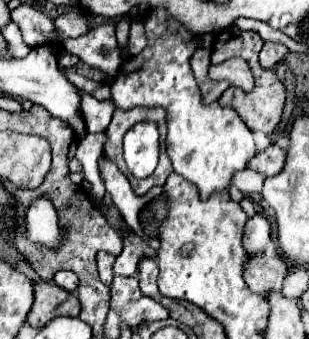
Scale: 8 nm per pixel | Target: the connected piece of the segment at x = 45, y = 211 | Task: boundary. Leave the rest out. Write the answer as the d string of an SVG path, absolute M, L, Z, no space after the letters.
M36 199L26 209L28 223L28 239L36 245L44 245L48 249L56 249L62 245L64 235L58 227L58 213L48 199Z

